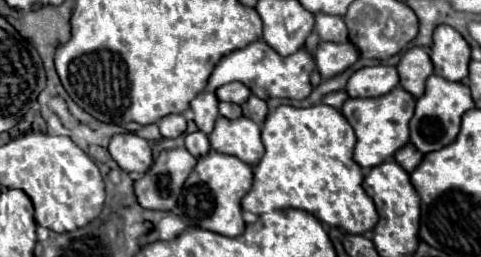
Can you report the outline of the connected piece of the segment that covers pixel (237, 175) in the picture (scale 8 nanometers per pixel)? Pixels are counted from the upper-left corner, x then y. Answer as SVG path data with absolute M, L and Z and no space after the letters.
M210 150L206 156L198 158L198 164L194 166L192 174L184 184L180 198L180 210L184 222L188 226L198 226L210 232L218 232L222 236L242 234L244 220L242 220L240 200L250 190L250 186L252 186L252 168L248 164L238 160L236 156Z

